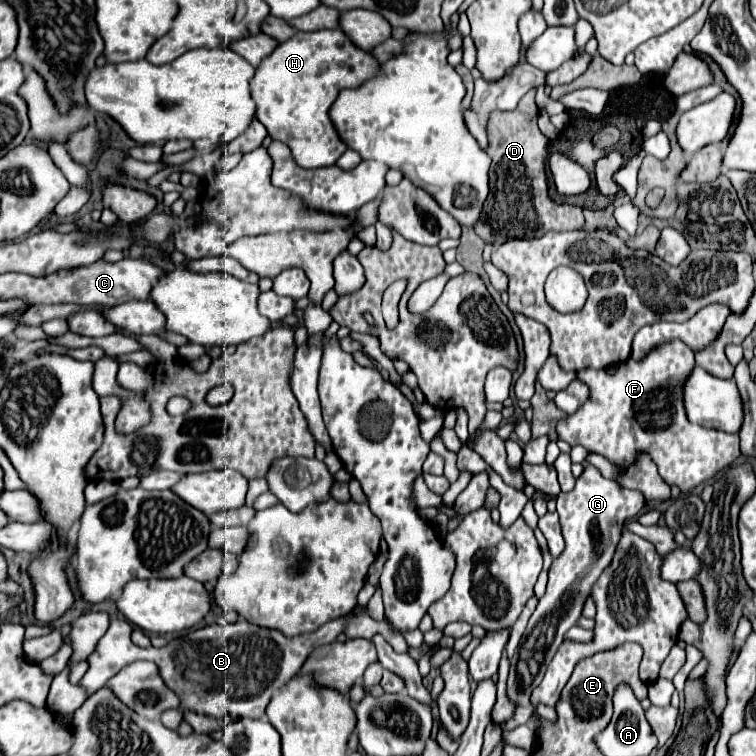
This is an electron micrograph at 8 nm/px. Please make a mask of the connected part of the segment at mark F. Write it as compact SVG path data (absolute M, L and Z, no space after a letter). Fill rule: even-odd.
M667 341L651 349L641 361L633 361L631 357L619 365L615 375L597 369L581 369L577 379L589 387L589 399L585 401L583 409L577 409L573 415L557 421L557 437L567 441L569 445L583 445L591 453L599 453L609 461L625 467L633 461L635 453L647 451L651 459L659 467L659 475L669 485L679 485L683 493L691 491L699 483L717 475L723 467L733 463L739 451L739 435L729 435L715 429L705 429L701 425L693 425L685 417L685 409L681 405L681 389L685 377L695 367L695 355L689 345L683 341Z

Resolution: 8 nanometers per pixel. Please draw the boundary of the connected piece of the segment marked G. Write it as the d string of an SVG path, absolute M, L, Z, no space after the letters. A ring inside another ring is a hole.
M587 467L569 493L557 495L557 513L561 517L565 551L561 553L559 559L553 561L549 569L547 593L539 599L537 609L529 617L521 643L515 649L515 655L511 657L507 697L515 705L515 713L509 721L501 723L503 733L527 723L529 717L533 715L535 709L529 701L531 691L541 683L547 663L553 659L553 653L557 653L563 635L573 625L577 625L577 619L581 615L585 599L589 597L589 589L593 587L593 581L597 581L597 577L609 565L609 559L613 559L615 545L621 537L621 525L627 519L635 517L643 507L645 507L645 499L641 497L641 493L631 489L621 489L621 485L617 485L615 481L603 479L599 469L595 467Z

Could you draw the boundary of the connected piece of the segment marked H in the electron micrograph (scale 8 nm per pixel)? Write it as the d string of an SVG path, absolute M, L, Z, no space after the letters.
M321 29L313 33L295 33L289 41L279 43L271 55L267 55L255 69L255 75L251 77L249 89L251 97L255 99L257 111L255 117L267 127L269 135L277 141L285 141L289 145L297 165L305 169L335 165L335 161L345 151L345 143L339 141L337 131L333 129L333 123L329 121L329 107L331 101L337 99L337 93L341 89L357 87L363 81L367 81L371 75L375 75L379 69L379 63L371 53L353 47L353 43L341 33L341 29Z

